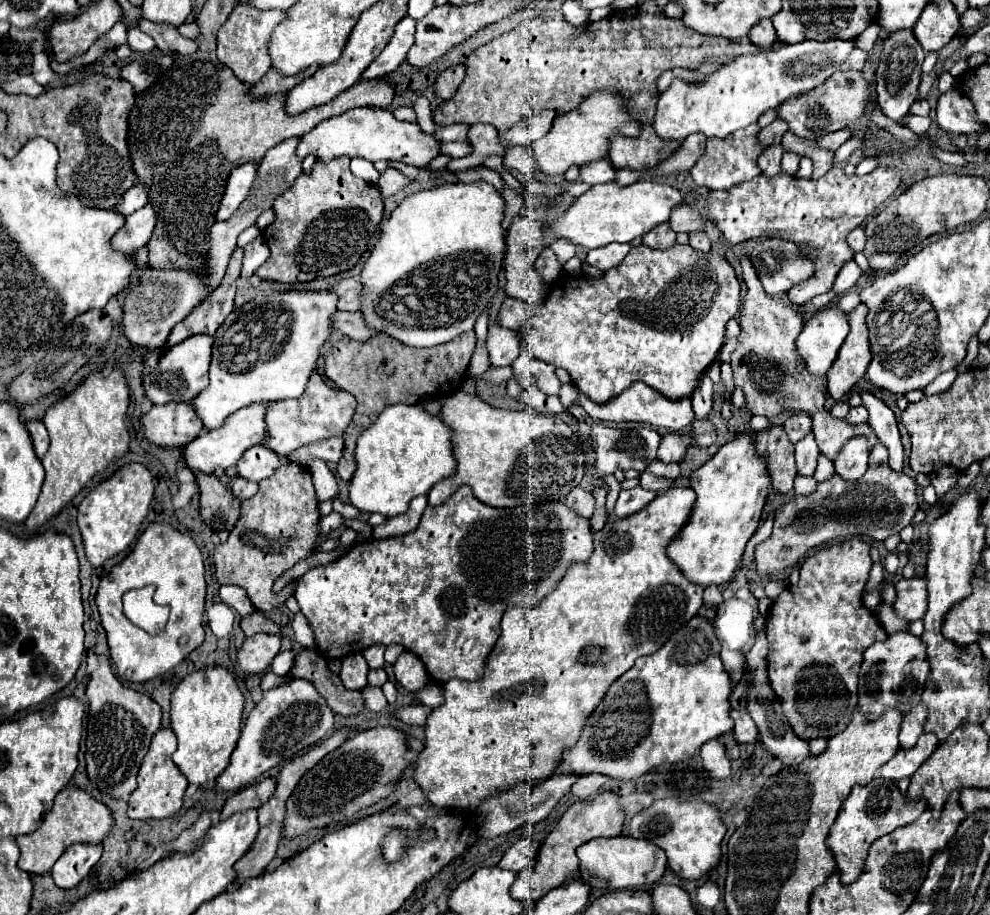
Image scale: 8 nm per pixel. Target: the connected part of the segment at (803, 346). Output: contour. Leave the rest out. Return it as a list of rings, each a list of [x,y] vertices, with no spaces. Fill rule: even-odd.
[[[836,304],[816,312],[804,324],[804,330],[796,340],[796,348],[810,374],[824,376],[828,372],[848,332],[848,314]]]

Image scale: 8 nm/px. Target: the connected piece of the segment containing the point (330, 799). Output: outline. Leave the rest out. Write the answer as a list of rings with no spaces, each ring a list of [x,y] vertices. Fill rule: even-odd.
[[[368,728],[346,740],[338,750],[330,752],[314,770],[298,782],[294,794],[288,800],[288,810],[282,826],[284,836],[306,834],[314,828],[326,828],[340,822],[350,822],[356,812],[376,804],[378,800],[390,796],[400,782],[402,772],[410,766],[404,760],[408,752],[408,738],[398,728]]]

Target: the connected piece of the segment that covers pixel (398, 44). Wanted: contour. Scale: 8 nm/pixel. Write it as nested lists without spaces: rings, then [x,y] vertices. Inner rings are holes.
[[[410,16],[402,18],[398,24],[396,24],[396,32],[392,36],[392,40],[386,44],[386,48],[378,54],[378,58],[364,70],[362,78],[366,80],[372,80],[372,78],[378,78],[378,76],[386,76],[390,72],[394,72],[402,60],[406,58],[412,42],[414,42],[414,26],[416,26],[416,20],[412,20]]]

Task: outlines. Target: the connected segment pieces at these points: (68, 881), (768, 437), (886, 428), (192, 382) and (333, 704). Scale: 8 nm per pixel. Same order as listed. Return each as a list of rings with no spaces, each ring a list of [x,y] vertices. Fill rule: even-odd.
[[[74,844],[52,866],[52,878],[58,888],[74,888],[88,876],[92,866],[102,856],[102,844]]]
[[[772,426],[758,432],[756,448],[760,454],[766,454],[768,470],[772,476],[772,486],[776,494],[788,494],[798,476],[794,464],[794,444],[788,440],[782,426]]]
[[[862,392],[862,404],[870,412],[870,418],[868,418],[870,428],[876,432],[878,440],[890,452],[890,468],[894,472],[902,472],[904,454],[902,454],[902,442],[900,442],[900,432],[898,432],[894,412],[880,398],[876,398],[870,392]]]
[[[198,334],[194,338],[188,338],[186,342],[180,342],[178,346],[172,346],[170,350],[166,350],[158,368],[144,378],[144,390],[146,390],[146,396],[152,400],[152,404],[190,402],[198,392],[202,392],[208,386],[212,342],[214,342],[212,336]]]
[[[322,654],[318,656],[296,656],[292,666],[292,676],[310,680],[316,690],[328,700],[330,708],[340,716],[354,716],[360,714],[366,704],[360,690],[346,690],[338,674],[332,674],[326,666]]]

